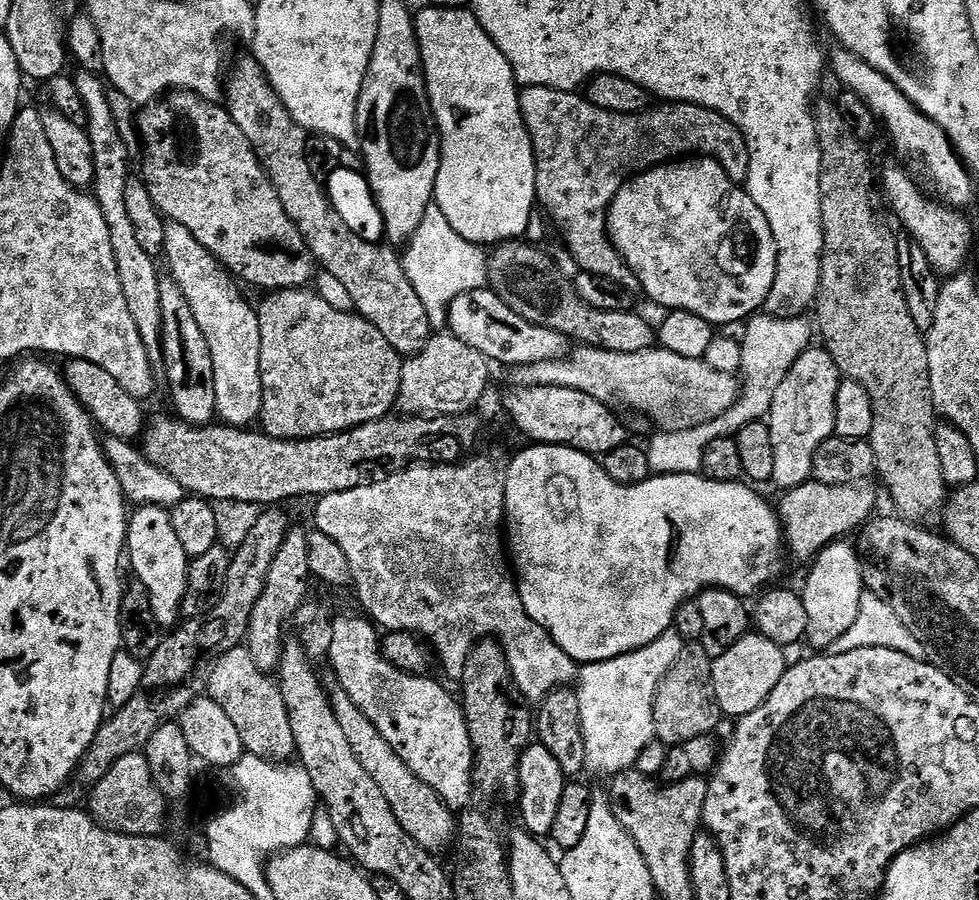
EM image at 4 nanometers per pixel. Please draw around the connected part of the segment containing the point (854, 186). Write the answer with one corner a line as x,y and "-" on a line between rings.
823,98
815,101
812,109
812,117
816,119
816,133
818,134
818,146
820,147
820,201
822,202
822,230
824,231
824,253
820,263
820,291
816,293
814,309
816,308
816,324
824,335
823,347
832,355
838,366
841,377
845,380
858,382
866,394
870,394
870,406
874,406
874,430
870,437
870,443
876,459
876,470
879,479
884,479
888,492
892,495
892,504
897,513
903,519
912,524
927,525
927,520
932,520
941,515
946,503
946,485
942,478
942,465
938,458
938,445
934,443
934,434
938,423
938,413
934,406
932,387
930,386
930,362
928,361
928,341
925,333
918,326
914,326
914,318
910,318
910,306
906,306
906,298
902,290
902,274
898,266
898,242
896,232
888,229
882,221
876,217
876,208
872,205
872,160
868,157
865,141
854,138
854,130
846,126
846,118
842,118
839,103

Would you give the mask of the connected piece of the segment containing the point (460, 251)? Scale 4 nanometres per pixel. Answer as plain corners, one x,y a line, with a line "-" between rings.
435,206
426,210
418,230
403,249
402,259
406,278
410,278
410,286
414,286
418,298
422,298
422,306
426,306
426,314
436,330
447,325
448,305
452,304
454,298
483,288
488,282
485,249
481,245
466,242
466,238
462,238
462,234
458,234
458,230
446,222
446,214
442,214
442,210

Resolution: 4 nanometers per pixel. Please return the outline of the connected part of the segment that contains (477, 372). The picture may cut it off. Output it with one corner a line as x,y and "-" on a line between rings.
437,331
426,342
426,346
418,354
407,357
402,366
402,386
398,408
409,416
462,416
473,411
472,408
484,396
488,388
488,368
490,362
474,346
466,346
451,331

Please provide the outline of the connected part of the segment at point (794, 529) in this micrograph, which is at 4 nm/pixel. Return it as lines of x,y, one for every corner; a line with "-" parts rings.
811,479
797,488
787,489
778,503
778,515
784,529
783,543
800,560
811,562
833,540
847,537
853,530
862,528
873,519
876,508
876,492
872,486
826,486

